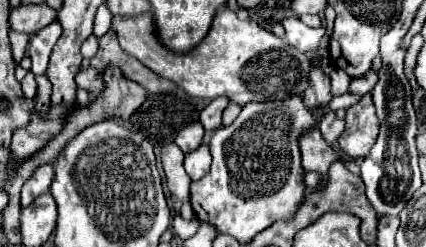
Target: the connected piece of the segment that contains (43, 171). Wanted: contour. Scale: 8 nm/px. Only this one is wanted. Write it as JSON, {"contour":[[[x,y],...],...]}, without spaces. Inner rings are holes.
{"contour":[[[49,162],[49,164],[37,166],[35,172],[31,174],[31,178],[21,188],[21,208],[29,206],[37,196],[49,192],[51,180],[53,180],[53,164]]]}

